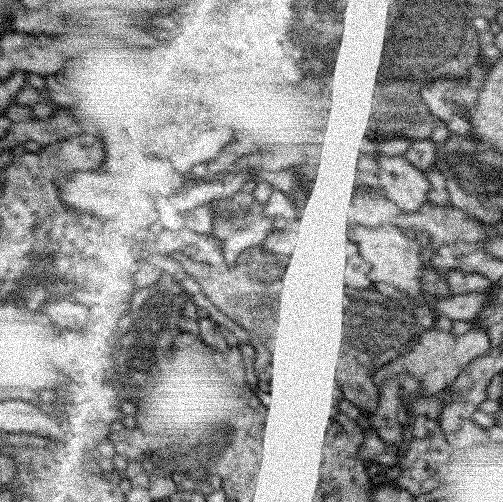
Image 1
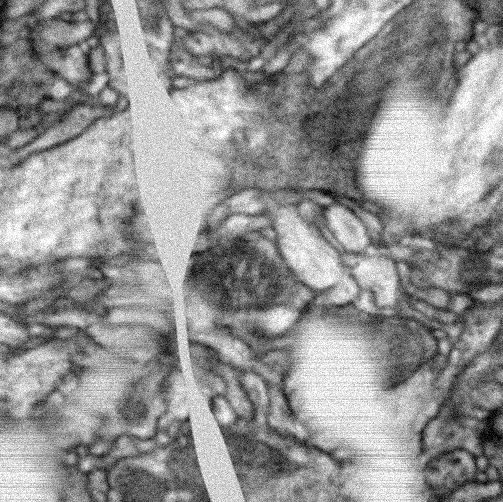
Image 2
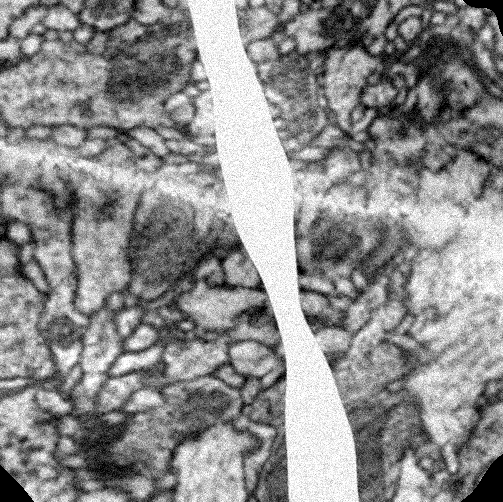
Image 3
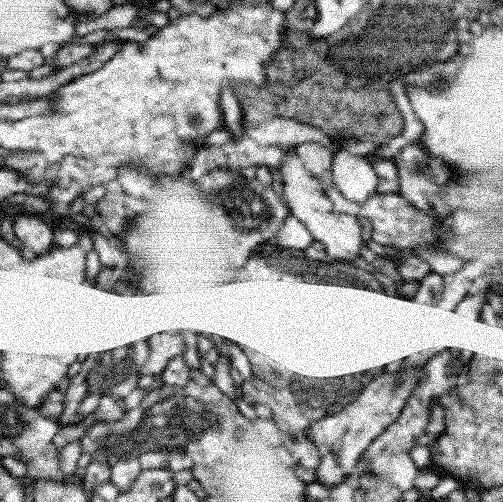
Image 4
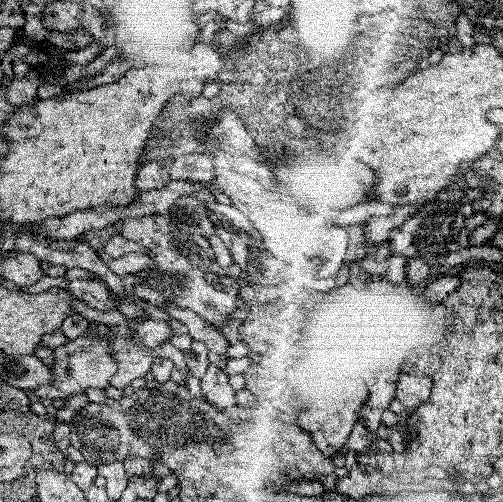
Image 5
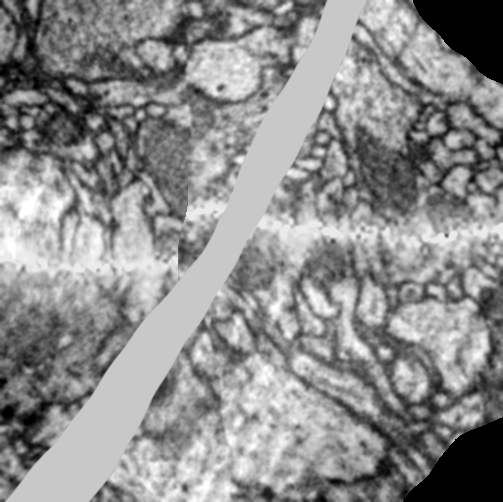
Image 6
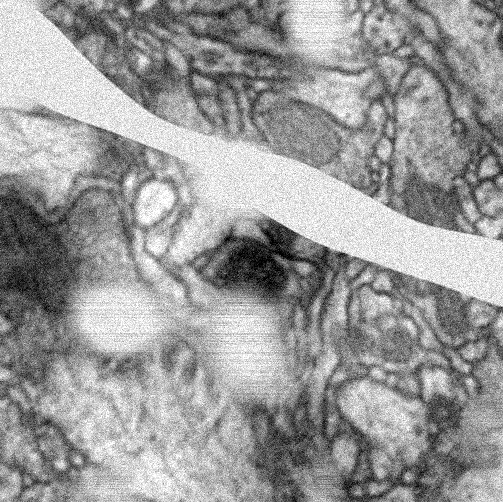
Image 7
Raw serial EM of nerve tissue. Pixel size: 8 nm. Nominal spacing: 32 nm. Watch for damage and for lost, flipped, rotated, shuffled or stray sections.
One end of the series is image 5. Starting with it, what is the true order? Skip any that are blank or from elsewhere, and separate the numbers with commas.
5, 6, 2, 7, 4, 3, 1

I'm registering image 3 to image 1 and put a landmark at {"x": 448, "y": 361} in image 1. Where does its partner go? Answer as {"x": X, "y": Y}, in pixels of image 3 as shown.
{"x": 93, "y": 267}

